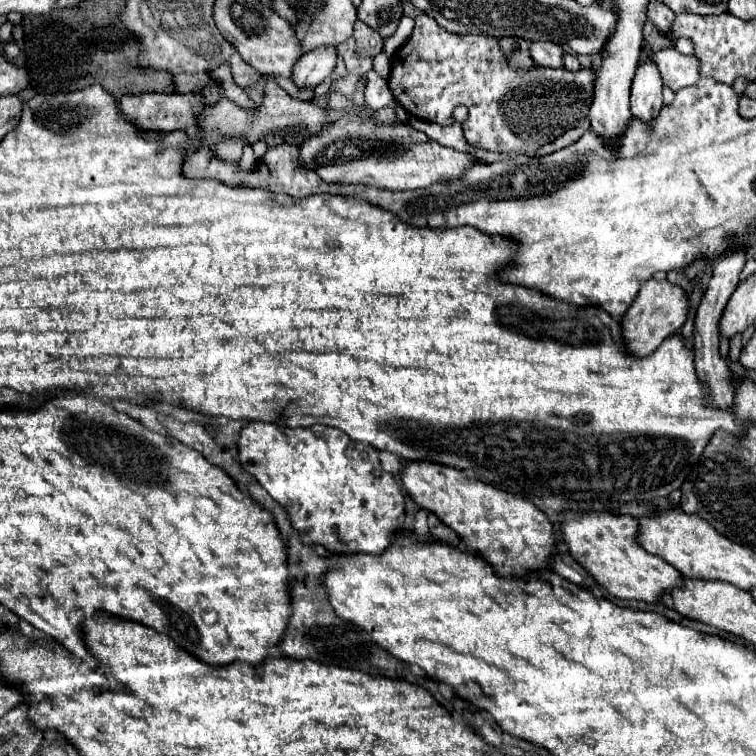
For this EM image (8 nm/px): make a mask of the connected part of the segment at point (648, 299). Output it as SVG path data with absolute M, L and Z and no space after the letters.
M649 279L639 289L635 301L631 303L631 307L621 319L623 341L627 343L627 351L633 357L647 357L651 351L659 347L659 343L663 343L663 339L667 339L669 335L681 329L681 325L687 319L687 311L689 311L689 299L681 287L671 285L667 279L665 281Z

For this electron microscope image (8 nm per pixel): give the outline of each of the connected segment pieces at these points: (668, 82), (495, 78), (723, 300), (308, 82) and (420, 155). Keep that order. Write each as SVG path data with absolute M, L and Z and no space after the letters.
M675 47L649 53L651 61L659 67L663 85L671 91L691 87L699 81L699 59L695 55L681 55Z
M419 15L415 19L415 31L413 35L407 39L407 43L393 53L391 57L391 77L389 77L389 89L393 91L393 97L399 101L399 105L403 105L413 117L417 119L423 119L423 121L433 121L433 123L439 123L439 125L453 125L453 109L457 105L465 105L469 109L469 117L465 119L463 123L463 137L467 139L469 145L477 147L477 149L487 149L487 151L497 151L497 153L525 153L525 155L531 155L535 149L551 143L553 139L557 139L559 135L563 135L565 131L573 129L573 127L579 127L587 113L589 113L589 105L591 105L591 99L593 99L593 87L595 87L595 69L579 69L579 71L569 71L565 67L559 67L559 69L553 69L553 67L531 67L531 71L515 71L509 63L507 63L507 57L503 55L503 49L499 47L499 41L495 37L485 37L485 35L453 35L449 31L443 31L443 27L439 27L429 15Z
M735 251L735 255L723 255L723 259L713 261L713 275L711 275L711 281L707 285L707 291L703 293L701 305L697 309L695 329L693 329L695 371L697 371L697 377L699 377L699 383L703 383L703 389L705 389L705 395L707 395L707 407L719 407L723 411L729 411L729 407L733 407L735 387L733 387L733 371L729 369L727 361L719 357L717 325L719 325L719 317L721 317L729 297L733 295L733 291L739 283L739 273L741 273L745 261L747 261L745 251Z
M317 47L297 59L293 67L293 85L299 89L313 89L331 75L337 63L337 49Z
M353 113L335 121L333 127L325 127L321 135L305 141L299 153L299 163L305 169L317 171L327 183L361 183L399 191L423 189L437 181L455 179L473 165L475 159L431 141L425 133L415 131L407 123L373 123L371 115Z

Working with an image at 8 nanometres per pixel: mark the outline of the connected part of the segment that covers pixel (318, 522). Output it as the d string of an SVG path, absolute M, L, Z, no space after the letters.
M249 423L241 431L239 439L239 459L247 473L251 473L267 493L289 507L289 521L295 531L305 533L311 543L325 547L331 553L347 555L347 553L383 553L397 531L401 531L399 517L405 515L405 497L401 493L399 481L383 471L379 463L379 451L371 445L351 441L343 431L335 431L333 427L315 425L309 429L297 427L289 429L275 423Z

